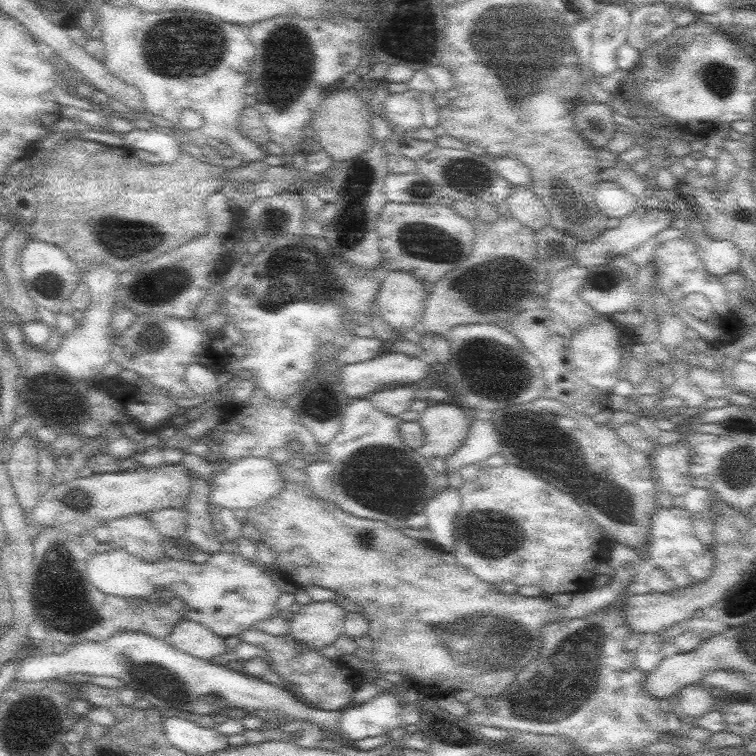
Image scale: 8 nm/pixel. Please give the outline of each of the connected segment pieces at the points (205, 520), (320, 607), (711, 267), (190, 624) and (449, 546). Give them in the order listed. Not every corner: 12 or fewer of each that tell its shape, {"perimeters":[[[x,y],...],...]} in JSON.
{"perimeters":[[[191,470],[184,538],[213,555],[223,550],[209,513],[211,486]],[[340,598],[312,601],[290,621],[293,639],[320,651],[344,632]],[[699,221],[685,226],[712,276],[741,272],[735,242],[708,238]],[[182,619],[169,642],[196,658],[227,652],[225,637],[199,622]],[[448,487],[425,506],[432,543],[453,552],[461,492]]]}

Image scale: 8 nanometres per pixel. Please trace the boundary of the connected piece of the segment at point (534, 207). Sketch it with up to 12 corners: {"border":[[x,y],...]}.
{"border":[[530,184],[517,186],[504,208],[538,232],[551,222]]}

